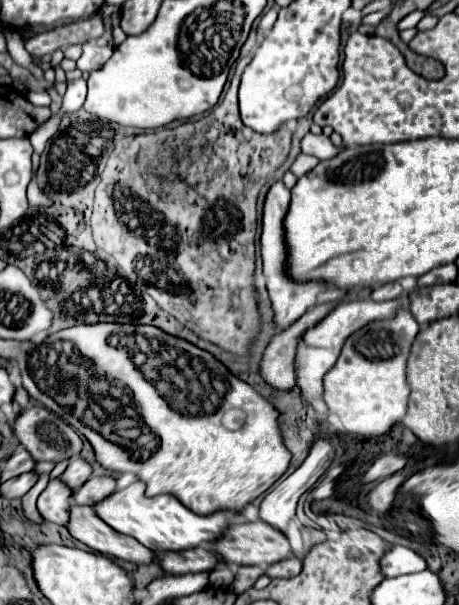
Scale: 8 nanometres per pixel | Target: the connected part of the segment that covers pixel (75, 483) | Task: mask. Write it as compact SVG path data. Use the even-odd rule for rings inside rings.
M76 458L76 460L70 462L70 466L66 468L66 472L64 472L60 478L62 478L72 490L76 490L76 488L82 488L82 486L88 482L90 476L92 476L92 466L90 466L86 460Z

